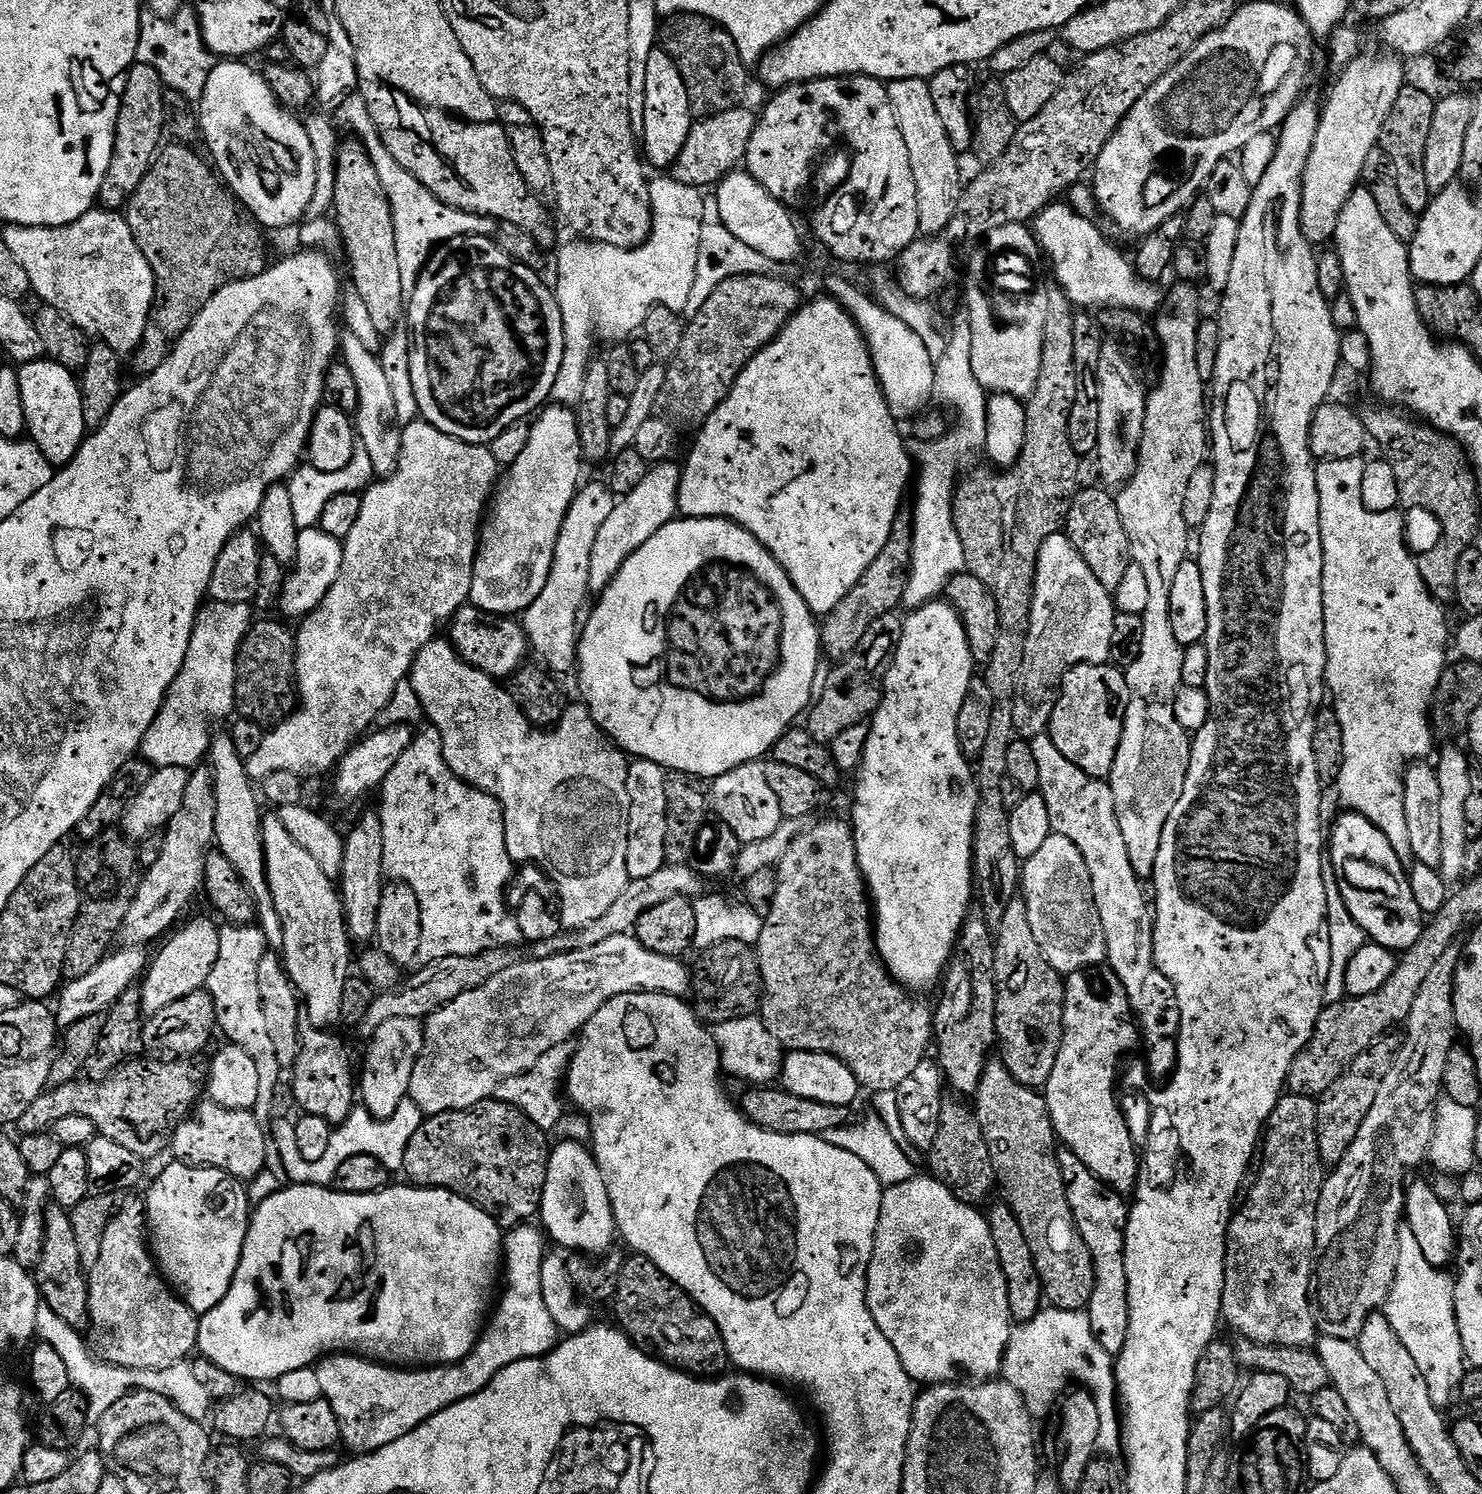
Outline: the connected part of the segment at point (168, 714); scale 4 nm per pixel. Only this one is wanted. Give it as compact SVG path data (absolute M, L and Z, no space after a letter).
M208 602L201 607L186 650L186 662L182 662L178 678L174 678L150 730L140 743L139 755L153 769L178 766L192 770L205 763L212 746L212 727L236 712L236 659L253 623L252 604Z

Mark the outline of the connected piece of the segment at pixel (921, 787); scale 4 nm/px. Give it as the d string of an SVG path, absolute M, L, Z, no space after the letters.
M933 602L924 604L920 608L909 611L904 620L902 642L892 660L890 670L884 679L884 697L878 706L876 715L870 721L868 742L858 769L860 781L856 784L856 805L852 808L850 823L856 834L856 849L858 862L868 885L870 904L874 909L874 939L876 941L876 955L887 968L888 973L897 980L903 988L916 994L925 994L932 987L943 981L948 965L952 963L952 953L968 923L972 900L974 904L974 859L972 847L976 838L976 815L980 805L980 785L976 783L976 773L969 757L964 755L960 745L960 731L958 730L958 714L962 710L962 702L966 698L968 688L974 679L974 661L968 635L960 616L947 602Z

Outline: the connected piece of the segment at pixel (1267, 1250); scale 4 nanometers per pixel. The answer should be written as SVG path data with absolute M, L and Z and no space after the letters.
M1285 1094L1280 1097L1274 1114L1266 1125L1266 1139L1262 1144L1262 1156L1264 1152L1264 1165L1260 1168L1260 1177L1248 1196L1248 1201L1239 1205L1238 1211L1233 1215L1228 1227L1228 1245L1226 1246L1226 1258L1224 1259L1224 1293L1222 1294L1223 1323L1229 1324L1234 1331L1245 1340L1253 1340L1266 1346L1275 1348L1312 1348L1318 1340L1318 1325L1314 1311L1314 1257L1316 1255L1316 1207L1320 1201L1320 1187L1326 1179L1325 1165L1320 1163L1318 1154L1318 1130L1316 1129L1316 1100L1311 1096L1294 1096Z

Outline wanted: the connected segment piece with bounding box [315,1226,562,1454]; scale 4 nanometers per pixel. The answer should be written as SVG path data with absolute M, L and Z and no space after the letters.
M521 1226L507 1233L502 1244L502 1268L506 1273L506 1280L508 1276L508 1285L505 1288L503 1285L494 1315L487 1321L476 1348L459 1364L435 1368L420 1366L415 1370L405 1370L400 1366L385 1366L366 1360L355 1354L333 1354L323 1357L315 1365L318 1383L322 1385L322 1399L330 1402L334 1414L338 1414L340 1439L345 1445L348 1443L353 1448L353 1453L377 1452L382 1446L390 1446L390 1442L398 1442L398 1438L410 1434L415 1428L434 1418L434 1414L478 1394L499 1372L506 1370L506 1366L547 1356L556 1347L562 1333L557 1328L550 1310L546 1308L542 1292L542 1262L546 1255L546 1236L539 1227L532 1227L536 1226Z

